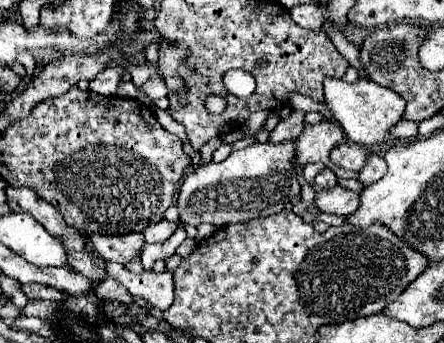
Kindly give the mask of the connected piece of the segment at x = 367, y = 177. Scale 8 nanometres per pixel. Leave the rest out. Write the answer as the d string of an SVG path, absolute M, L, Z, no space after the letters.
M370 154L368 160L366 160L366 164L360 170L360 182L364 186L368 186L368 184L380 180L384 174L386 174L386 162L384 162L384 158L378 156L378 154Z

